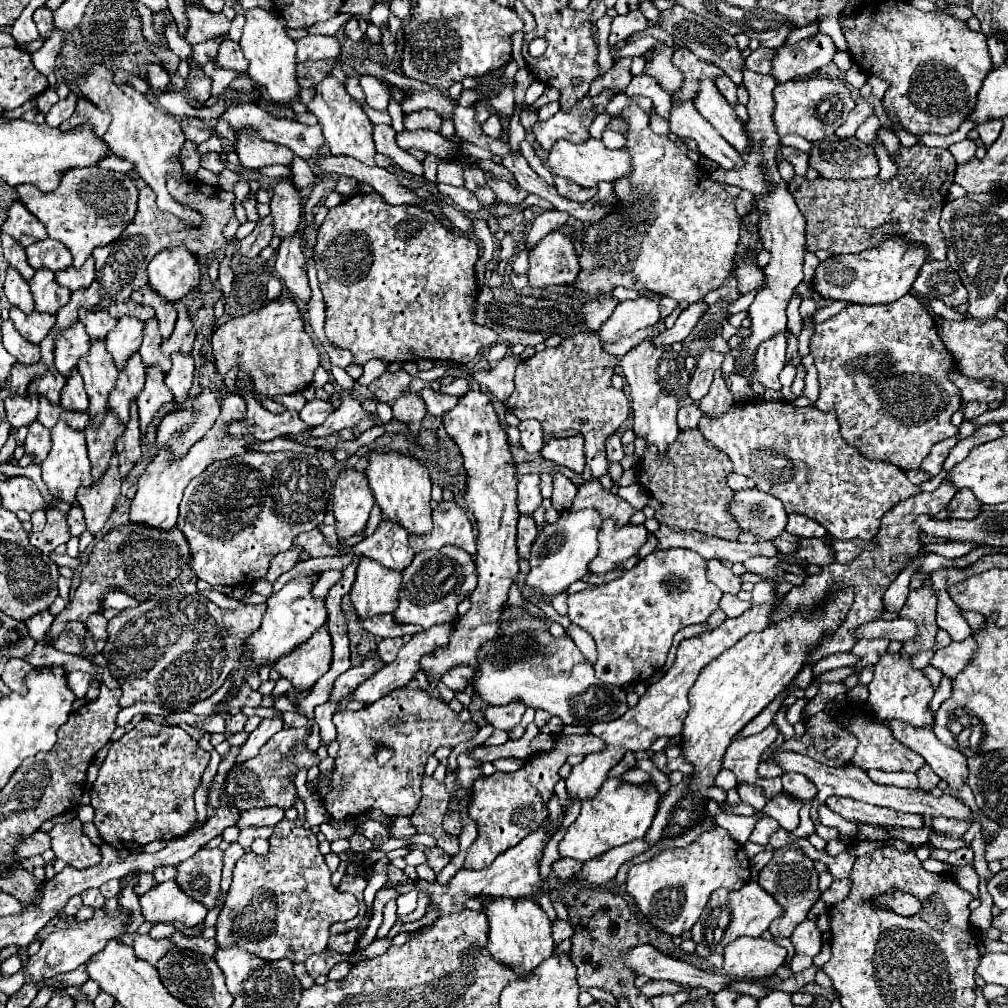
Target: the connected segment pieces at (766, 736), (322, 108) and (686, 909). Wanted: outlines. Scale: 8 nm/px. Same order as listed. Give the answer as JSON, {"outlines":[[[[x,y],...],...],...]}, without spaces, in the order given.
{"outlines":[[[[770,725],[762,733],[744,737],[744,739],[734,739],[728,745],[728,751],[724,755],[722,767],[730,769],[738,781],[746,783],[756,783],[756,769],[762,761],[762,753],[776,741],[778,731]]],[[[328,73],[320,83],[316,83],[316,97],[306,107],[310,113],[316,115],[332,155],[350,155],[366,165],[374,165],[376,149],[372,141],[372,123],[362,111],[362,107],[346,93],[344,83],[340,83],[332,73]]],[[[718,827],[702,833],[684,849],[668,849],[646,863],[630,867],[626,891],[654,929],[668,933],[670,937],[678,937],[688,933],[698,921],[712,891],[720,887],[738,891],[750,879],[748,867],[750,861],[742,845],[738,845],[726,829]]]]}

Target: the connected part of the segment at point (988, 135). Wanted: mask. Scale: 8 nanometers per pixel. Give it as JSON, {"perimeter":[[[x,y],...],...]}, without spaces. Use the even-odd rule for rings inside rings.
{"perimeter":[[[1000,119],[988,121],[988,123],[984,123],[984,125],[976,125],[976,131],[978,131],[978,135],[980,135],[980,141],[982,141],[986,147],[990,147],[990,145],[998,139],[1000,129],[1002,129],[1002,121],[1000,121]]]}

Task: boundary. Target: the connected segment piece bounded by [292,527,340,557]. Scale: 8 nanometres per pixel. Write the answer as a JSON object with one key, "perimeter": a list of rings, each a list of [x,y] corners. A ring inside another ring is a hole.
{"perimeter":[[[316,527],[308,533],[300,533],[294,541],[292,547],[300,547],[302,553],[310,555],[310,557],[322,557],[322,555],[338,555],[338,549],[330,549],[330,545],[324,541],[322,531]]]}

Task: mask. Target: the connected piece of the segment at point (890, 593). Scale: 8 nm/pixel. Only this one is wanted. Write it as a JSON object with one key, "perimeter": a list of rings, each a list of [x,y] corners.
{"perimeter":[[[920,559],[912,561],[912,563],[896,577],[896,581],[886,589],[886,595],[884,595],[884,609],[886,609],[886,611],[896,611],[896,613],[898,613],[898,611],[902,609],[902,605],[906,603],[906,597],[908,597],[908,593],[910,593],[910,577],[912,577],[916,565],[920,565]]]}

